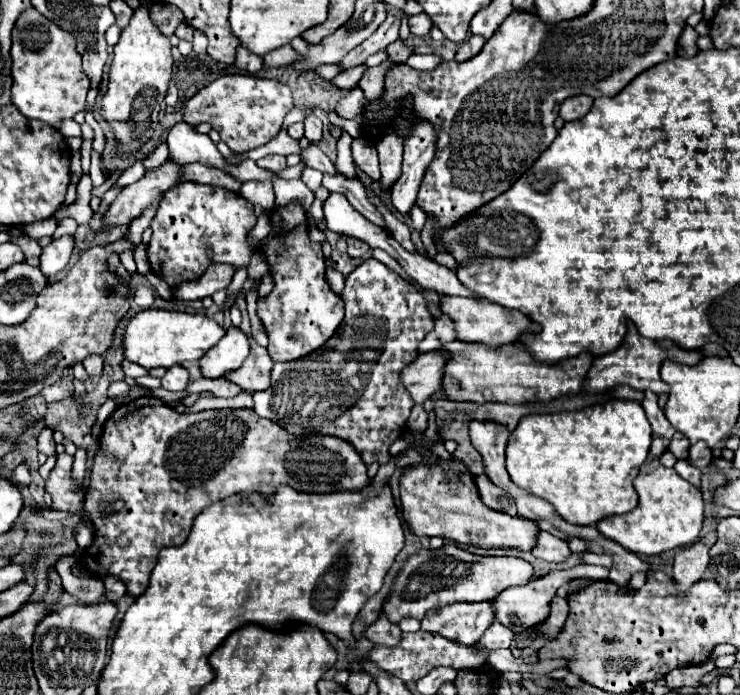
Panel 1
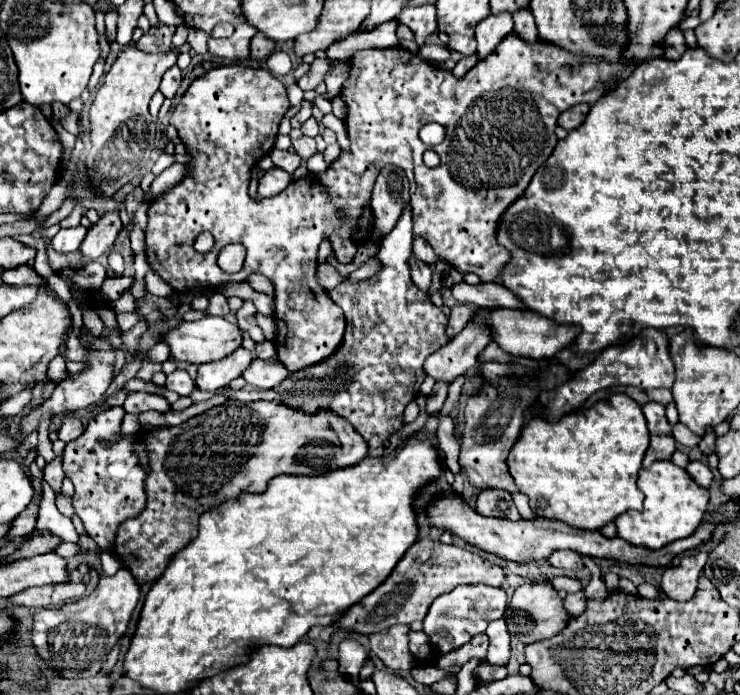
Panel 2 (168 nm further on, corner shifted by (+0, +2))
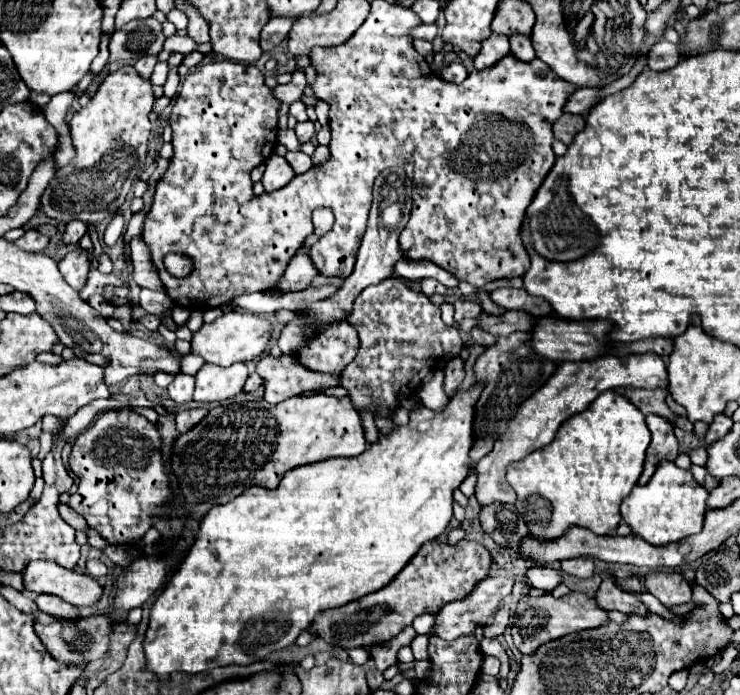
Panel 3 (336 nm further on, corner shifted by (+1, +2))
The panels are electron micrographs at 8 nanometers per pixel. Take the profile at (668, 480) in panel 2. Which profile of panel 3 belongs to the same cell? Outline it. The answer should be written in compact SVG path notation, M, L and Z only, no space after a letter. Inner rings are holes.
M663 461L657 465L657 471L647 485L635 485L633 491L623 499L621 517L635 535L643 537L651 545L667 545L701 531L707 511L707 497L709 493L695 483L691 471L679 469L671 461Z

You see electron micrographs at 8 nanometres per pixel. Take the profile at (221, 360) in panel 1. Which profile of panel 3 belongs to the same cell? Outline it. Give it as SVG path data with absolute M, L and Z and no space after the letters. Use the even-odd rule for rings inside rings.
M207 363L195 375L197 383L195 383L193 401L199 405L211 403L211 401L227 401L243 391L247 375L249 371L245 365L219 367L219 365Z

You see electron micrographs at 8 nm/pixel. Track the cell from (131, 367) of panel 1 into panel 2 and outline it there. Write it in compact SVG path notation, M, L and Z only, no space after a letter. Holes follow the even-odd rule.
M158 343L158 347L152 347L146 351L146 359L150 363L164 363L168 359L168 347L164 343Z

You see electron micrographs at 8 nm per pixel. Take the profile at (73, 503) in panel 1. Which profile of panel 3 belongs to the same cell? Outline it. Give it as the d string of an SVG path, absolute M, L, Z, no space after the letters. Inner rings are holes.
M133 407L105 411L103 415L99 415L93 427L89 427L75 439L69 467L79 477L79 485L77 491L69 497L67 505L81 517L85 517L85 521L95 531L99 531L109 545L129 545L133 541L139 541L153 527L155 519L163 517L163 505L167 505L167 501L173 501L169 475L161 457L161 433L157 425L149 423L143 415L133 411Z

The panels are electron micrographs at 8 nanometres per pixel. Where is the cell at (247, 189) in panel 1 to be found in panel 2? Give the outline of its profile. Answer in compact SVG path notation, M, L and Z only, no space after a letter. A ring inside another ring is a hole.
M272 167L260 181L258 181L258 195L260 197L272 197L272 195L278 195L282 193L284 187L288 187L292 181L292 177L278 169L278 167Z

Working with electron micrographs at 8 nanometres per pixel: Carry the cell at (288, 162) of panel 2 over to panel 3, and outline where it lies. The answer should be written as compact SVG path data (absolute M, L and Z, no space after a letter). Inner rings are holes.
M289 151L289 153L285 155L285 159L287 159L296 175L305 173L313 166L310 156L301 153L301 151L297 151L297 153L291 153L291 151Z

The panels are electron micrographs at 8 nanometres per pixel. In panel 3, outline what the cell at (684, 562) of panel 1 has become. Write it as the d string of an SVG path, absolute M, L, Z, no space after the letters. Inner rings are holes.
M647 573L643 585L645 591L655 595L665 607L677 607L691 601L689 581L679 573Z

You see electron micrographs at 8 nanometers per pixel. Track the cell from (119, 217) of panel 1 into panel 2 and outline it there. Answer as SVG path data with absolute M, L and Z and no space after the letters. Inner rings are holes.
M108 211L104 213L86 233L82 245L80 245L80 251L84 255L84 259L74 265L76 269L86 265L86 261L94 261L96 257L100 255L106 255L108 249L114 245L116 241L116 235L120 233L122 229L122 223L120 223L120 211Z

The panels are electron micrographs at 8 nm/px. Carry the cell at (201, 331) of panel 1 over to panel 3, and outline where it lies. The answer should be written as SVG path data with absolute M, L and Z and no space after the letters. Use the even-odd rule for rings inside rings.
M231 311L227 315L221 315L213 323L203 325L201 331L193 335L191 353L201 355L207 363L215 363L221 367L229 367L233 363L247 363L261 357L267 351L271 331L273 331L273 325L267 319L251 313Z

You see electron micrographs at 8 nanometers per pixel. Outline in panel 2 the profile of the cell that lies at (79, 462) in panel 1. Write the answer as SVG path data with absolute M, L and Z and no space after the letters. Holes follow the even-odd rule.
M126 413L121 425L122 437L125 437L135 431L139 430L139 419L138 415Z

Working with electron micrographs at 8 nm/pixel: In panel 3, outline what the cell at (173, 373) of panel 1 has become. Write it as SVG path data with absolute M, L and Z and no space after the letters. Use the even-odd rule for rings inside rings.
M181 373L179 377L173 379L173 383L167 387L167 391L175 403L185 405L185 403L193 401L193 387L195 387L195 379L191 375Z

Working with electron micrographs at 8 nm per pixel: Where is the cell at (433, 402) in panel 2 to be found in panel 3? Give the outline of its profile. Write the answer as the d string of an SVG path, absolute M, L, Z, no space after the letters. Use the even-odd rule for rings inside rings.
M461 355L451 357L451 361L445 367L445 393L453 395L461 385L463 377L465 377L465 361L461 359Z

